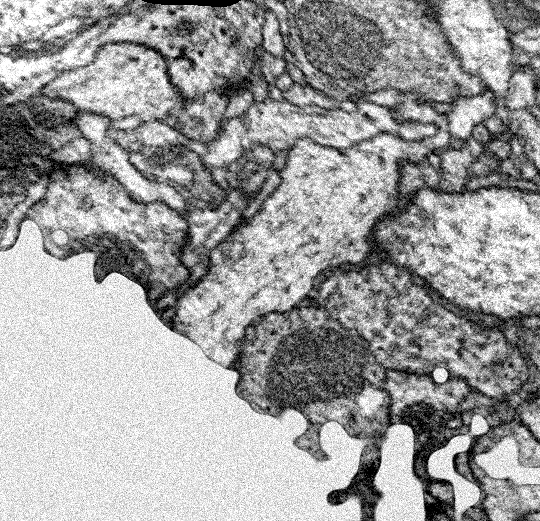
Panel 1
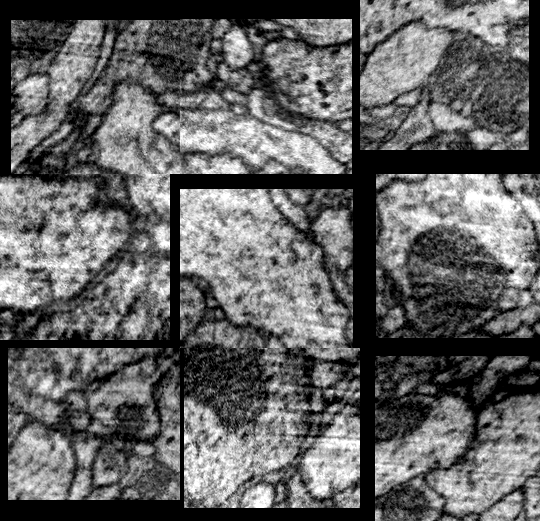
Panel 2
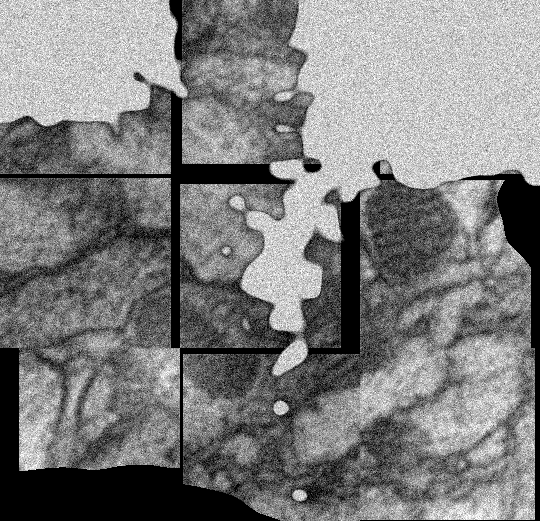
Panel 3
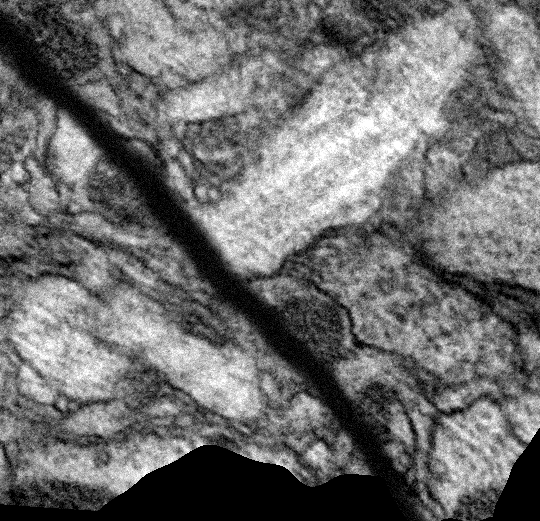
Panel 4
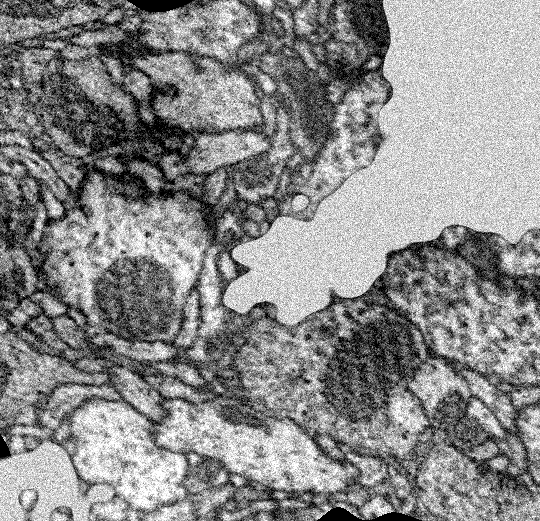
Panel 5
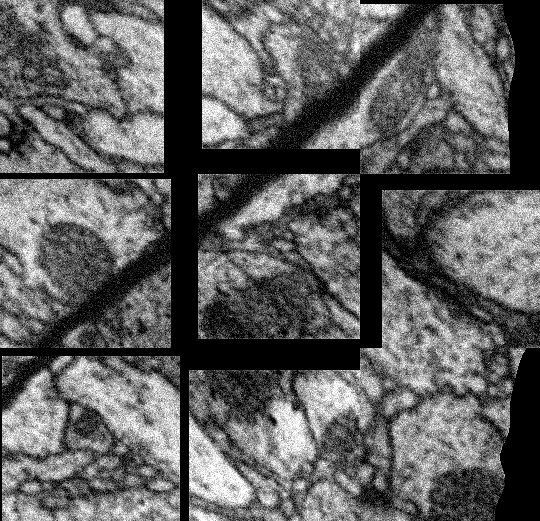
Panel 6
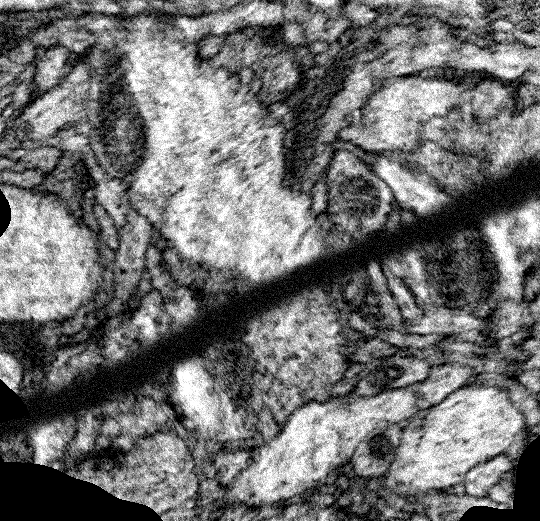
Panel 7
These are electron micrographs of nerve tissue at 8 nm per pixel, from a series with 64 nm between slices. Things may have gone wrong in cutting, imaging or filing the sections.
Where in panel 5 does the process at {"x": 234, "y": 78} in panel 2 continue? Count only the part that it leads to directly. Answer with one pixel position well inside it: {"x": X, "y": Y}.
{"x": 306, "y": 21}

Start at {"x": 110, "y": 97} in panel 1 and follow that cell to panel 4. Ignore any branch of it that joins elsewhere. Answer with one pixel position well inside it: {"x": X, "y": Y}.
{"x": 150, "y": 32}

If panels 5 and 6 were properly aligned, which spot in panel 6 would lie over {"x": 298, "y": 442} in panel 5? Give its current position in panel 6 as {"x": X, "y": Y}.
{"x": 173, "y": 411}

